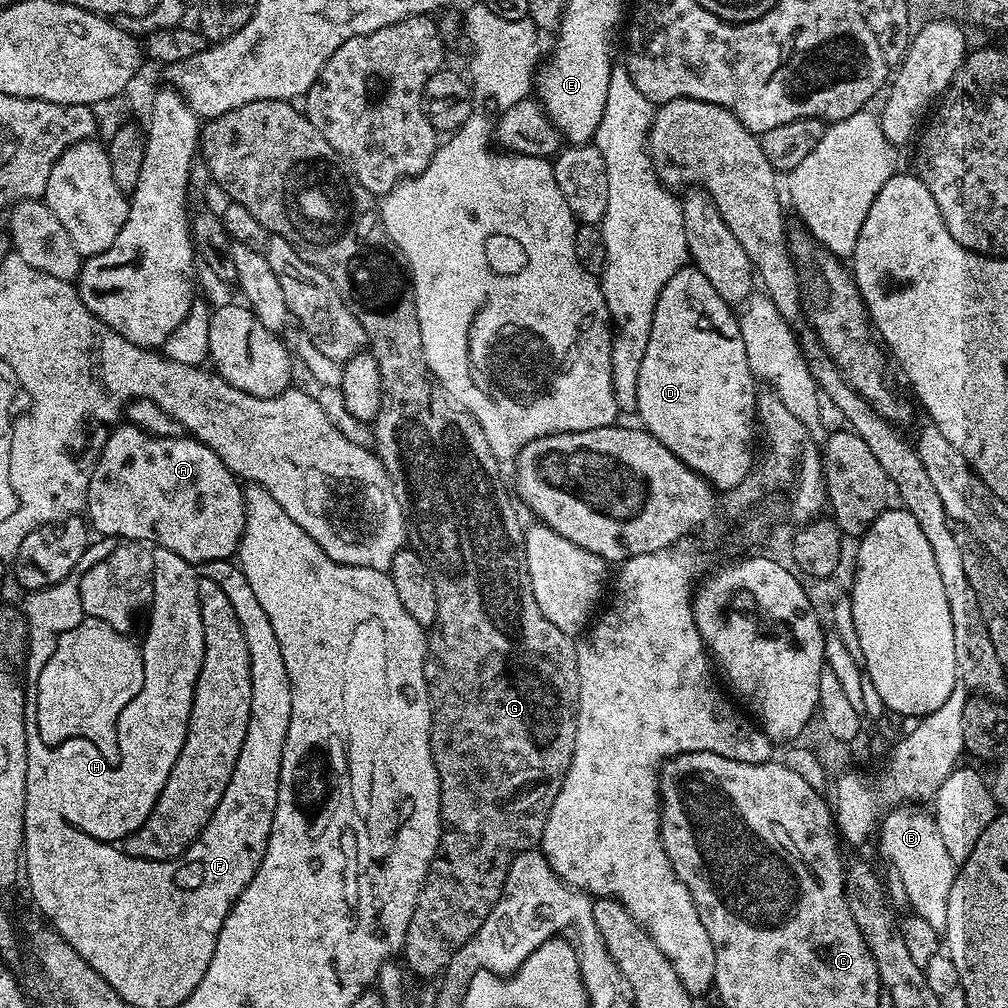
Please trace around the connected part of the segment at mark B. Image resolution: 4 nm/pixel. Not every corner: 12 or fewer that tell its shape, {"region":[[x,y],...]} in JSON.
{"region":[[896,806],[878,825],[911,915],[936,932],[958,871],[936,817]]}

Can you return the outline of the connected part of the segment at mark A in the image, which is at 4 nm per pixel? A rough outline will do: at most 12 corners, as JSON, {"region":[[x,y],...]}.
{"region":[[112,429],[86,520],[199,566],[237,555],[244,488],[187,435]]}

